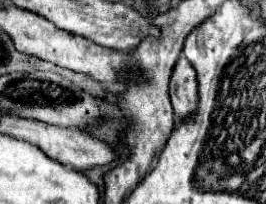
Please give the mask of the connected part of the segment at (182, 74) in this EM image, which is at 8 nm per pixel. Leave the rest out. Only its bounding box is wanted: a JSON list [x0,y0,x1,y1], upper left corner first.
[169,55,197,119]

